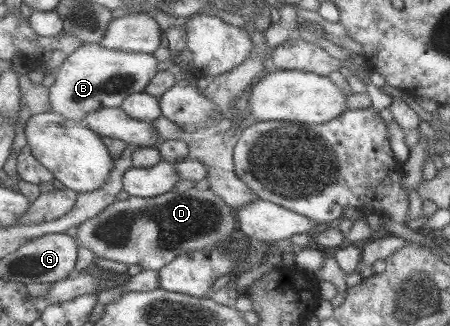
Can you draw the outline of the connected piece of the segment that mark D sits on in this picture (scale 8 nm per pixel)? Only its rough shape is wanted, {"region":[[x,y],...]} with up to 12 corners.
{"region":[[209,188],[116,199],[78,227],[100,258],[160,271],[228,242]]}

